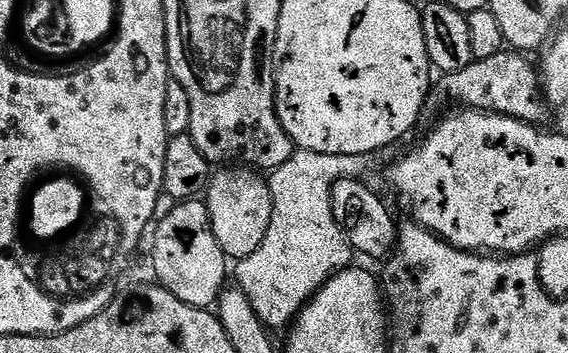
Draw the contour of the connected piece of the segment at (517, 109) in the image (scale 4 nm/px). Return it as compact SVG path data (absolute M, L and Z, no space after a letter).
M502 52L487 56L487 60L474 60L467 68L444 75L445 90L455 101L461 102L457 104L471 110L506 114L534 124L544 123L547 106L543 101L539 70L525 58L528 57L521 52Z

